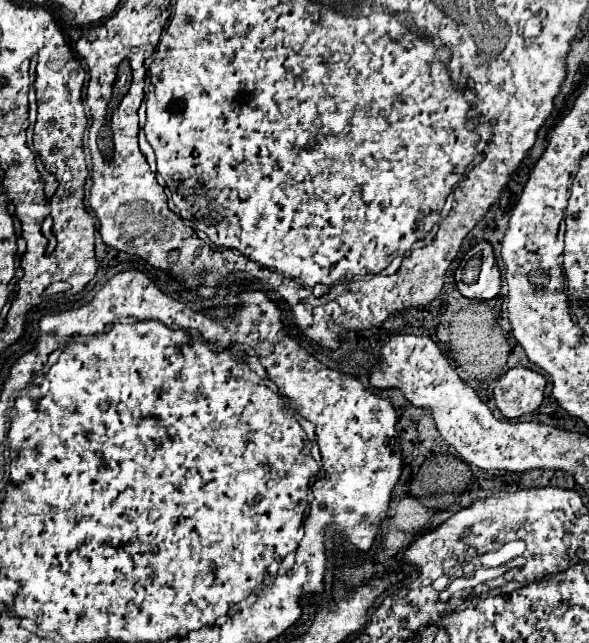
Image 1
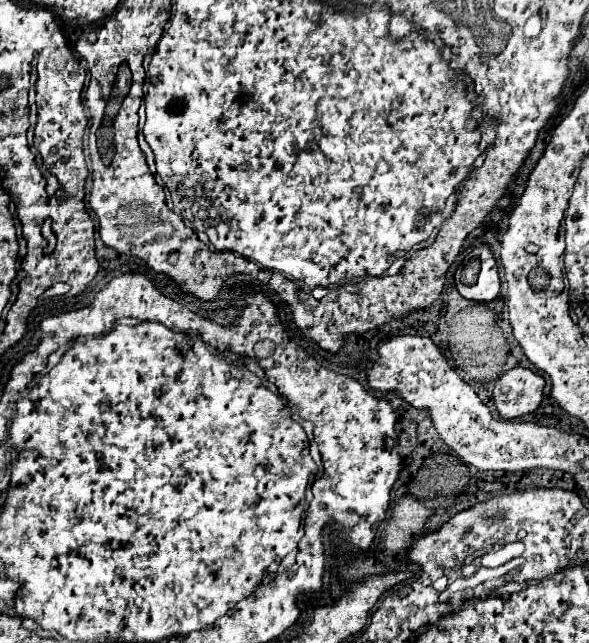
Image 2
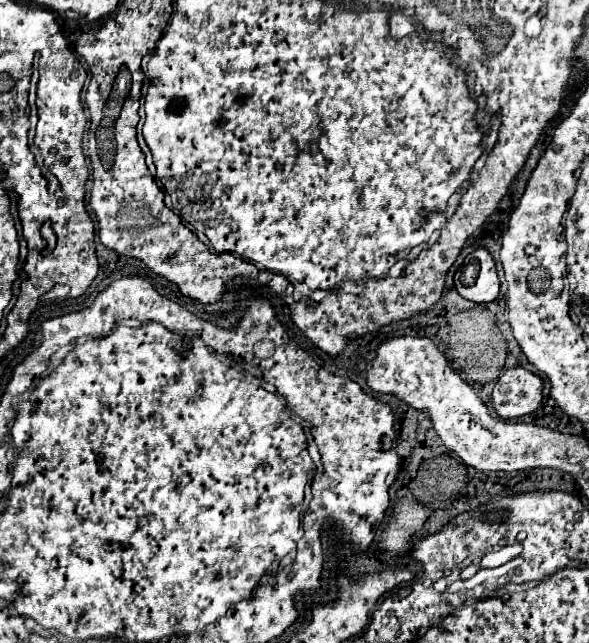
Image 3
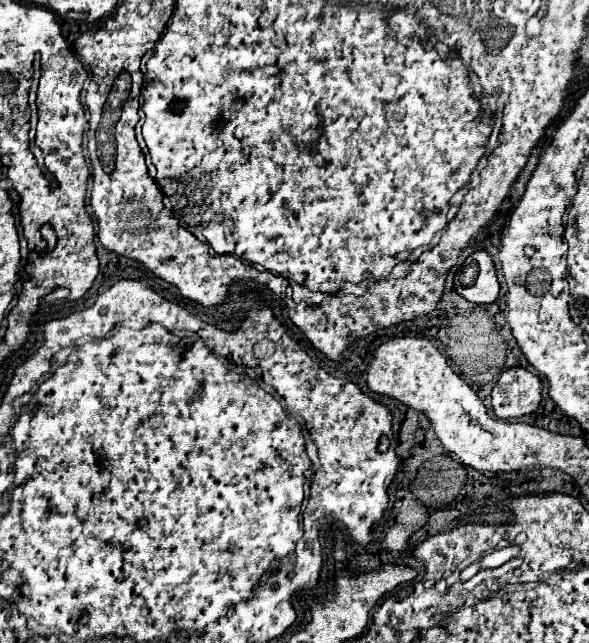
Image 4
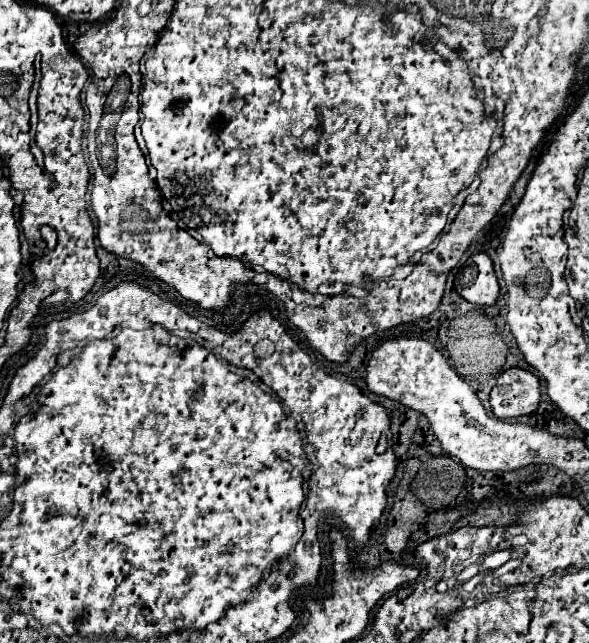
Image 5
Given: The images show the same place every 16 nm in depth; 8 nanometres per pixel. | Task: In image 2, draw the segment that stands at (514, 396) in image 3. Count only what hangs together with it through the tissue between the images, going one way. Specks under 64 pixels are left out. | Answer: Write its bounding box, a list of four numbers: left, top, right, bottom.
[492,368,544,418]

